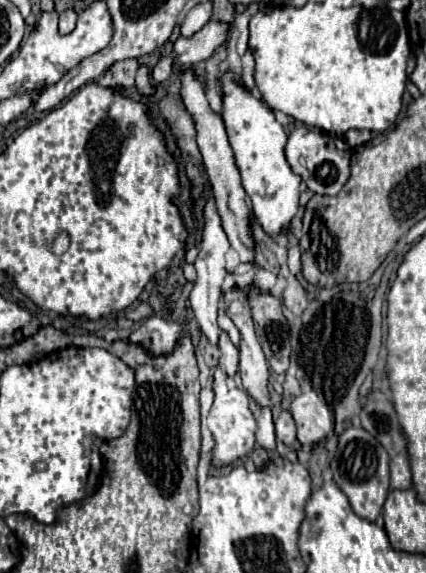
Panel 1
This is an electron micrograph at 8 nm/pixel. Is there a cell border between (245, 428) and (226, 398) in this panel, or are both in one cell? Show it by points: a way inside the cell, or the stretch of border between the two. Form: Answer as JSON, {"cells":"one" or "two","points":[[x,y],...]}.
{"cells":"one","points":[[239,418],[219,402]]}

